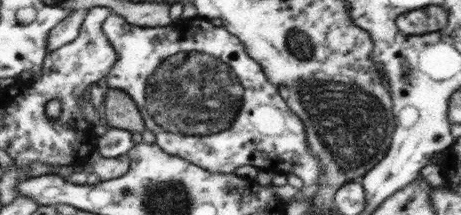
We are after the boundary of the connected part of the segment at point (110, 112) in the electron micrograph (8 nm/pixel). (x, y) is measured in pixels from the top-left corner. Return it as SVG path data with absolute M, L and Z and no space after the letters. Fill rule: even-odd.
M106 88L104 108L106 124L110 127L128 130L130 133L144 133L146 126L134 100L122 89Z

